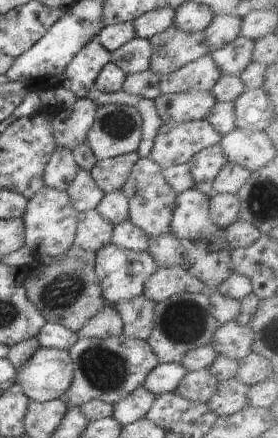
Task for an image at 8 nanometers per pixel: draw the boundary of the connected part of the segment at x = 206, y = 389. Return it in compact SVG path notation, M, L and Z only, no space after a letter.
M209 370L187 372L177 387L177 395L191 403L208 402L215 393L218 381Z

